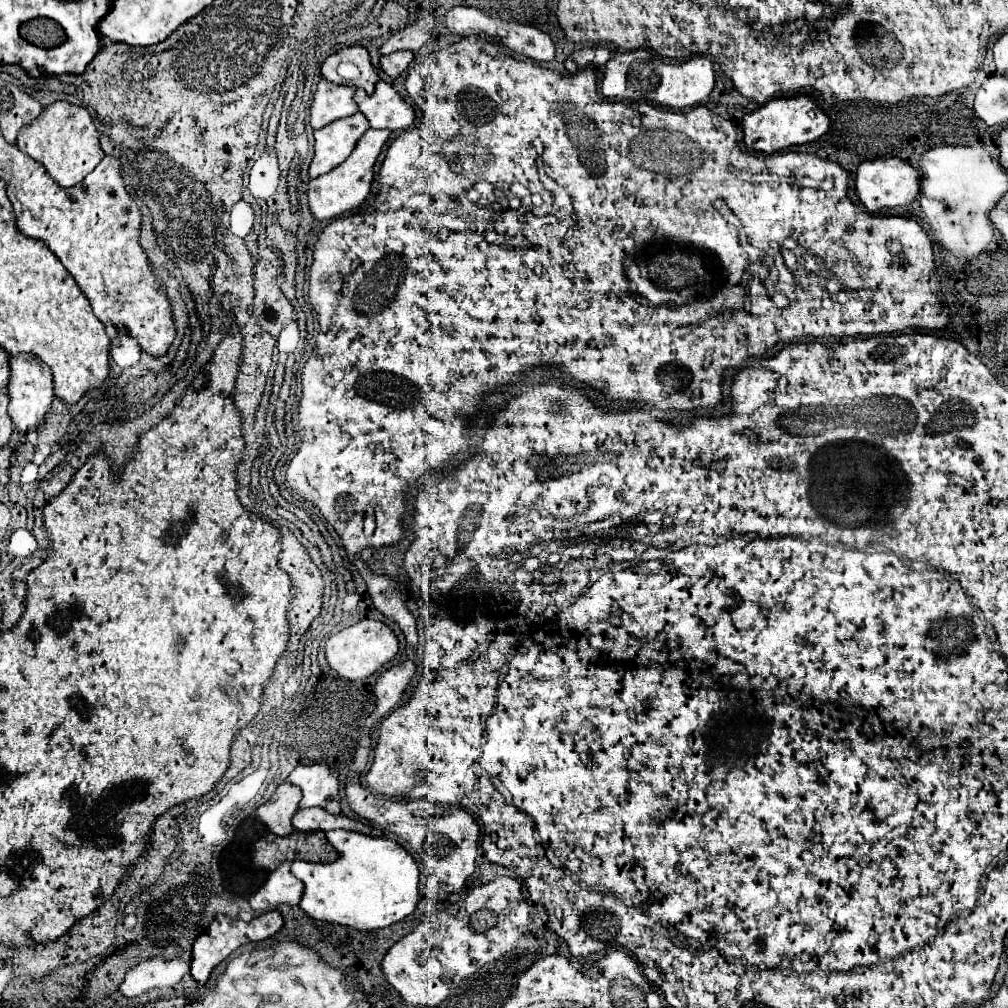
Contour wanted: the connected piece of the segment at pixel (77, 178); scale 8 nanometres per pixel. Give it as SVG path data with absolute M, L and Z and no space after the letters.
M53 102L33 122L23 126L17 136L17 148L41 162L47 168L49 176L61 188L71 188L79 184L105 156L99 146L93 118L85 108L69 102Z

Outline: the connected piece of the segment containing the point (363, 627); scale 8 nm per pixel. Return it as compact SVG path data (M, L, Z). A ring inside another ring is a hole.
M361 620L355 626L337 632L325 644L325 656L329 666L347 680L359 680L379 672L385 664L389 664L397 656L397 652L399 652L397 636L387 624L377 620Z

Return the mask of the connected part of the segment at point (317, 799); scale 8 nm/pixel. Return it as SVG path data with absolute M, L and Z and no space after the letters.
M311 764L311 766L297 766L287 782L301 788L303 798L299 808L323 808L331 814L341 814L339 808L339 780L337 772L333 772L327 764Z

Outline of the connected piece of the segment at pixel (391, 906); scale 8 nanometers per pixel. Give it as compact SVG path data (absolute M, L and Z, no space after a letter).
M331 830L327 840L339 852L335 862L311 864L295 860L291 864L293 876L305 884L299 908L309 918L371 932L387 928L415 910L419 898L417 864L403 846L389 838L371 838L349 830Z

